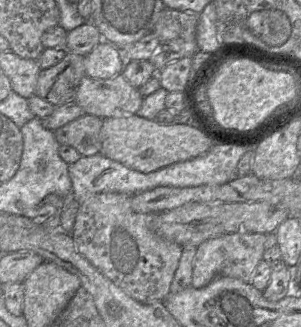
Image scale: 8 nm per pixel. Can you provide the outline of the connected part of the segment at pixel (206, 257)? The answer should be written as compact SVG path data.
M229 233L208 239L197 246L191 286L202 288L215 277L232 277L250 283L258 263L263 259L267 235L261 233Z

